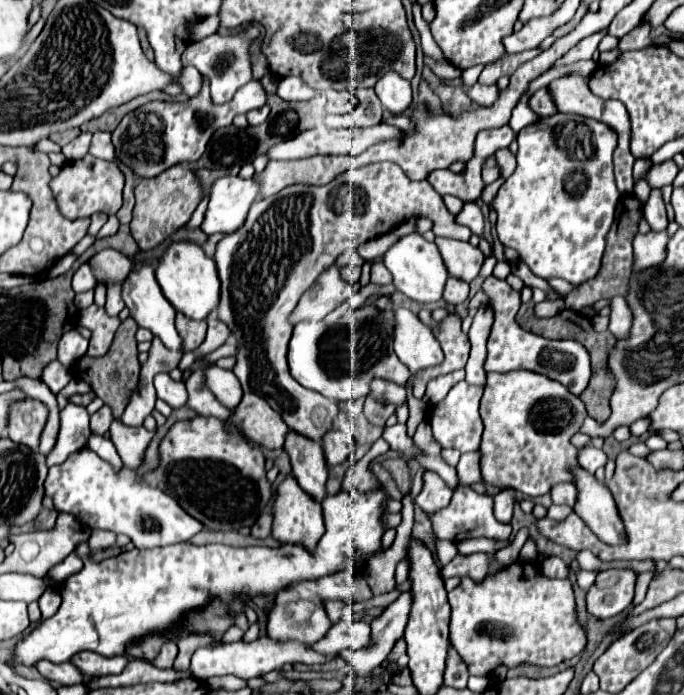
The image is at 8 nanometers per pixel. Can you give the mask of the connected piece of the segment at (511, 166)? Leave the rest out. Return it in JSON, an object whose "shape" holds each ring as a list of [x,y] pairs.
{"shape":[[[503,148],[503,150],[499,150],[497,154],[497,164],[501,166],[501,176],[505,176],[505,178],[509,178],[511,174],[513,174],[513,170],[515,170],[515,156],[507,150],[507,148]]]}

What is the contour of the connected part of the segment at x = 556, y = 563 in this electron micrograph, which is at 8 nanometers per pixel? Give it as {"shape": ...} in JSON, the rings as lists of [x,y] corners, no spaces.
{"shape":[[[556,556],[549,557],[538,563],[541,572],[548,578],[564,579],[568,577],[568,567]]]}

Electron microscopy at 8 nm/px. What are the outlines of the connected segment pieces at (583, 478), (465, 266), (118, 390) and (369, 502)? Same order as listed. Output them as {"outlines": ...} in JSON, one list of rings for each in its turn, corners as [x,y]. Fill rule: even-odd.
{"outlines":[[[[577,466],[577,472],[573,476],[577,476],[573,482],[577,488],[577,504],[573,510],[603,542],[621,544],[625,538],[623,524],[605,482],[599,482],[581,466]]],[[[435,238],[435,244],[441,250],[445,268],[449,268],[449,276],[457,276],[459,280],[471,282],[479,274],[479,268],[485,260],[479,248],[471,246],[469,242],[449,238]]],[[[127,318],[125,322],[121,322],[121,328],[117,330],[111,348],[105,356],[101,356],[101,358],[87,358],[85,356],[78,362],[81,371],[80,378],[85,380],[87,384],[93,384],[93,380],[99,378],[99,398],[111,408],[115,418],[119,418],[123,414],[127,400],[139,382],[141,364],[137,360],[137,340],[135,340],[138,328],[139,326],[133,318]]],[[[379,488],[369,494],[347,494],[339,492],[333,496],[327,496],[321,500],[323,516],[325,516],[325,534],[321,536],[317,544],[317,552],[309,556],[305,548],[297,548],[297,544],[281,544],[279,548],[267,548],[267,546],[247,546],[247,548],[233,548],[225,544],[169,544],[165,548],[133,548],[125,554],[119,554],[117,558],[107,558],[99,564],[95,564],[89,556],[87,543],[81,543],[76,548],[76,553],[84,561],[83,570],[69,576],[61,588],[63,602],[55,616],[43,620],[29,636],[25,636],[15,646],[15,660],[21,664],[35,666],[37,660],[47,658],[51,662],[67,662],[73,654],[91,650],[101,656],[123,656],[127,646],[131,642],[143,642],[151,634],[173,634],[183,626],[183,614],[205,608],[205,604],[211,604],[211,598],[221,600],[225,604],[229,616],[237,618],[245,612],[247,602],[243,598],[257,598],[265,596],[271,598],[279,590],[285,590],[301,580],[317,580],[321,576],[339,572],[339,570],[351,570],[353,560],[357,556],[377,552],[381,536],[385,532],[381,524],[381,502],[385,498],[385,490]]]]}

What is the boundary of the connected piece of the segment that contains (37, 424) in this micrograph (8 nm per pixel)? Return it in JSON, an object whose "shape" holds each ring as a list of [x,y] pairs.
{"shape":[[[33,398],[21,400],[13,404],[9,412],[7,436],[17,444],[25,444],[35,450],[39,446],[39,436],[45,426],[45,420],[47,420],[47,406],[43,402]]]}

